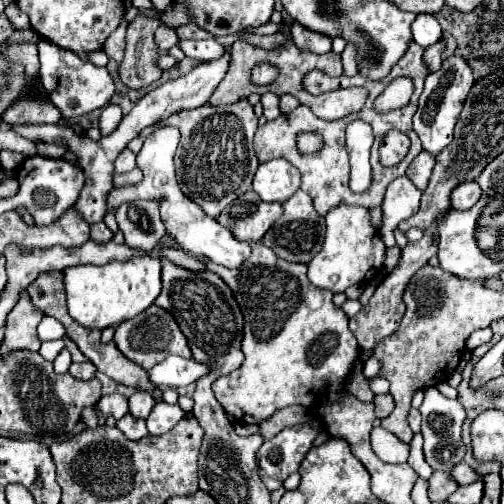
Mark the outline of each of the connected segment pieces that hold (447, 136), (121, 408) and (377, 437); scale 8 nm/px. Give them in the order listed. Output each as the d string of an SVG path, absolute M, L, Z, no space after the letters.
M449 56L443 60L441 68L427 76L425 90L419 98L419 108L413 116L413 130L423 142L423 148L431 154L439 154L447 144L453 140L453 128L459 118L461 106L465 102L465 96L469 88L473 86L473 70L469 68L469 62L465 62L461 56Z
M109 394L109 396L103 396L99 402L97 402L97 408L103 412L103 416L113 416L115 420L121 420L129 410L127 410L127 398L121 396L121 394Z
M377 426L371 432L371 446L379 460L387 464L403 464L409 458L409 444L397 440L395 434Z

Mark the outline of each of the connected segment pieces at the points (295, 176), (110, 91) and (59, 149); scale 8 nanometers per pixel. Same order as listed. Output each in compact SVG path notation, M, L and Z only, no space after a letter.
M273 158L269 162L259 164L253 178L253 190L259 194L263 202L283 204L299 190L299 184L299 170L281 158Z
M44 39L38 45L41 82L49 92L49 98L63 112L65 118L75 118L107 105L115 92L113 78L105 68L81 60L76 54Z
M36 142L38 154L43 156L53 156L53 158L59 158L66 153L67 147L57 144L43 144L43 142Z

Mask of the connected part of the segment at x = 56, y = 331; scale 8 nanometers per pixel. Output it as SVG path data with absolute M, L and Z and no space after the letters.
M43 316L41 324L37 326L37 332L39 332L39 338L45 342L45 340L61 338L65 334L65 328L53 316Z

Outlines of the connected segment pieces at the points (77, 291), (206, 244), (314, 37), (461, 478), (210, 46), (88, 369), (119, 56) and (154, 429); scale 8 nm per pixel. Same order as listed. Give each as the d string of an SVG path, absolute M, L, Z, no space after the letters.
M145 256L129 262L111 262L105 266L71 266L65 268L65 290L69 314L85 328L109 328L131 320L145 308L149 308L161 292L161 266L159 258Z
M165 126L155 130L143 144L141 152L137 154L137 166L143 172L143 180L139 184L129 184L123 188L113 188L107 196L107 212L115 212L121 204L133 202L133 200L163 200L161 204L161 218L165 222L167 232L175 238L181 250L189 252L191 256L207 258L215 264L221 264L225 268L239 268L251 254L251 248L247 242L239 242L233 238L233 234L221 226L215 218L207 216L193 200L189 200L183 190L179 188L177 176L175 176L175 150L179 144L179 132L173 126Z
M297 22L293 24L291 34L293 34L293 42L297 44L297 48L317 52L317 54L325 54L325 52L331 50L331 38L327 38L323 34L317 34L317 32L311 32L311 30L305 30Z
M465 462L455 464L453 470L451 470L451 476L453 476L453 480L455 480L459 486L463 486L463 484L471 484L471 482L479 480L479 476L477 476Z
M179 40L179 46L185 52L185 56L201 62L221 58L227 52L227 48L221 46L217 40Z
M83 362L83 364L71 364L69 372L75 376L75 378L81 378L81 380L89 380L95 376L95 366L91 362Z
M123 18L119 28L109 36L109 40L105 40L105 48L103 52L113 58L117 64L119 60L123 60L123 54L125 54L125 30L127 30L127 20Z
M159 402L159 404L155 404L155 408L151 410L151 414L147 418L147 430L151 436L159 436L159 434L169 432L183 418L187 418L187 412L183 412L179 408L179 404Z

